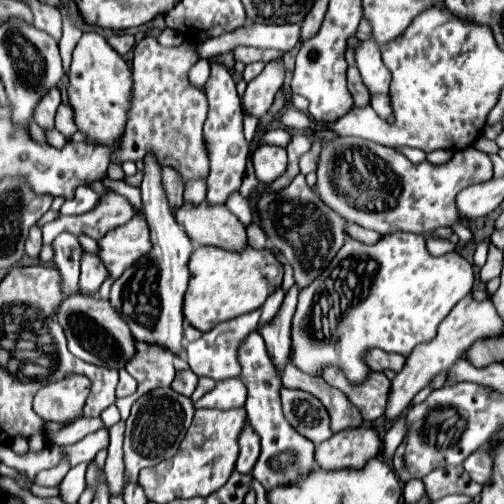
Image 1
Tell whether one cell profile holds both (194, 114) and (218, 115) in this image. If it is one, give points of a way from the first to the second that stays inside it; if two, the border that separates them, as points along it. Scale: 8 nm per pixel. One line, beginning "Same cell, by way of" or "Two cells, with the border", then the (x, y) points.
Two cells, with the border (202, 87), (206, 93), (209, 105), (207, 119), (204, 124), (204, 143), (206, 144), (210, 164), (210, 170), (206, 179)

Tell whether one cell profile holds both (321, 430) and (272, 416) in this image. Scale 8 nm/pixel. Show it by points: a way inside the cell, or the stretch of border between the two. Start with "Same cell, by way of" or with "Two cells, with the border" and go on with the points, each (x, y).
Two cells, with the border (282, 387), (280, 399), (282, 411), (287, 422), (290, 422), (291, 426), (301, 436), (308, 438), (316, 445)

